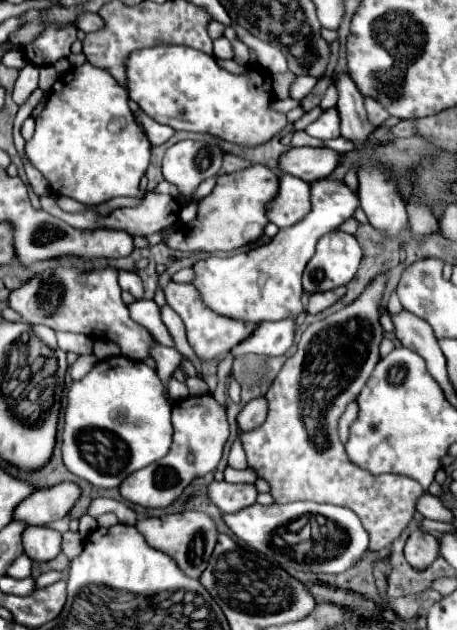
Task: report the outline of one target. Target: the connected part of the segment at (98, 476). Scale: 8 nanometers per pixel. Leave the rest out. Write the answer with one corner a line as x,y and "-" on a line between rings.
123,355
111,357
111,361
99,361
81,381
71,383
65,407
61,455
65,467
87,479
91,485
101,489
119,487
119,483
133,471
165,457
171,445
171,435
171,403
163,397
163,385
157,371
147,367
143,361
133,361

